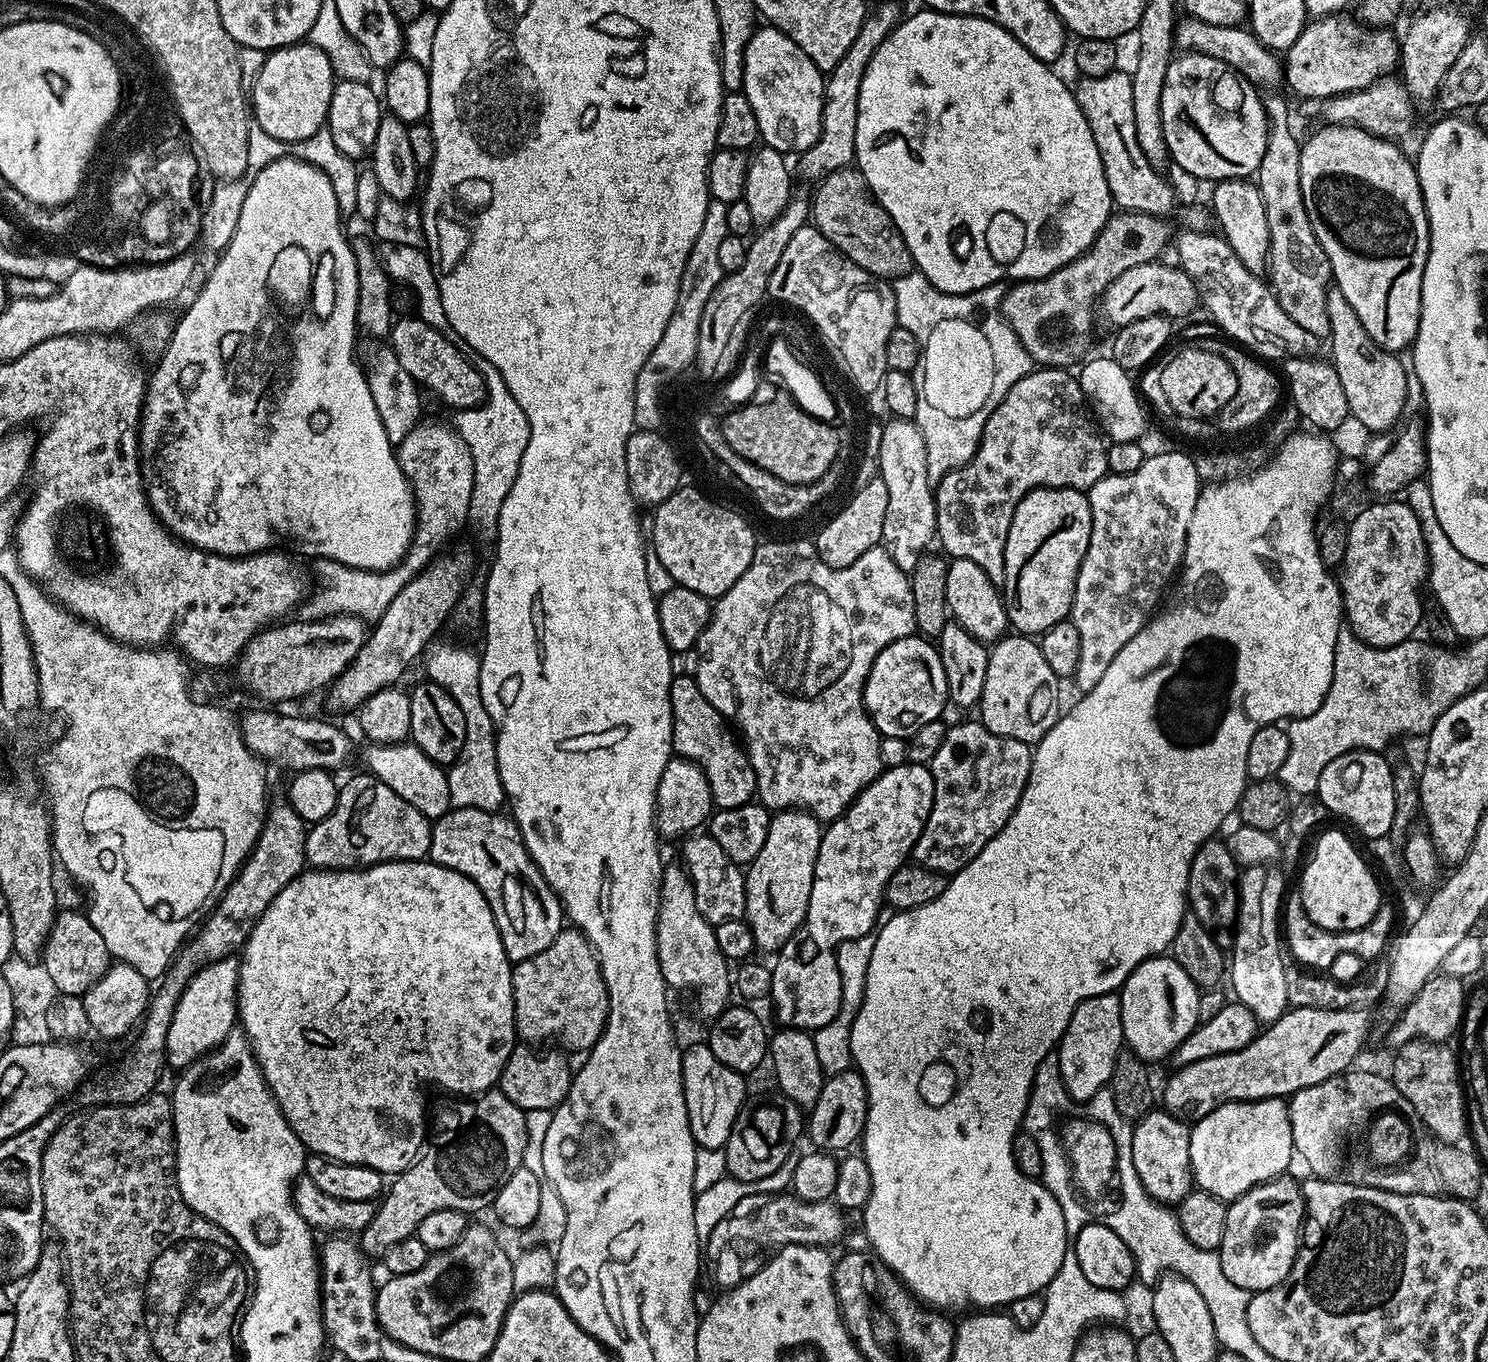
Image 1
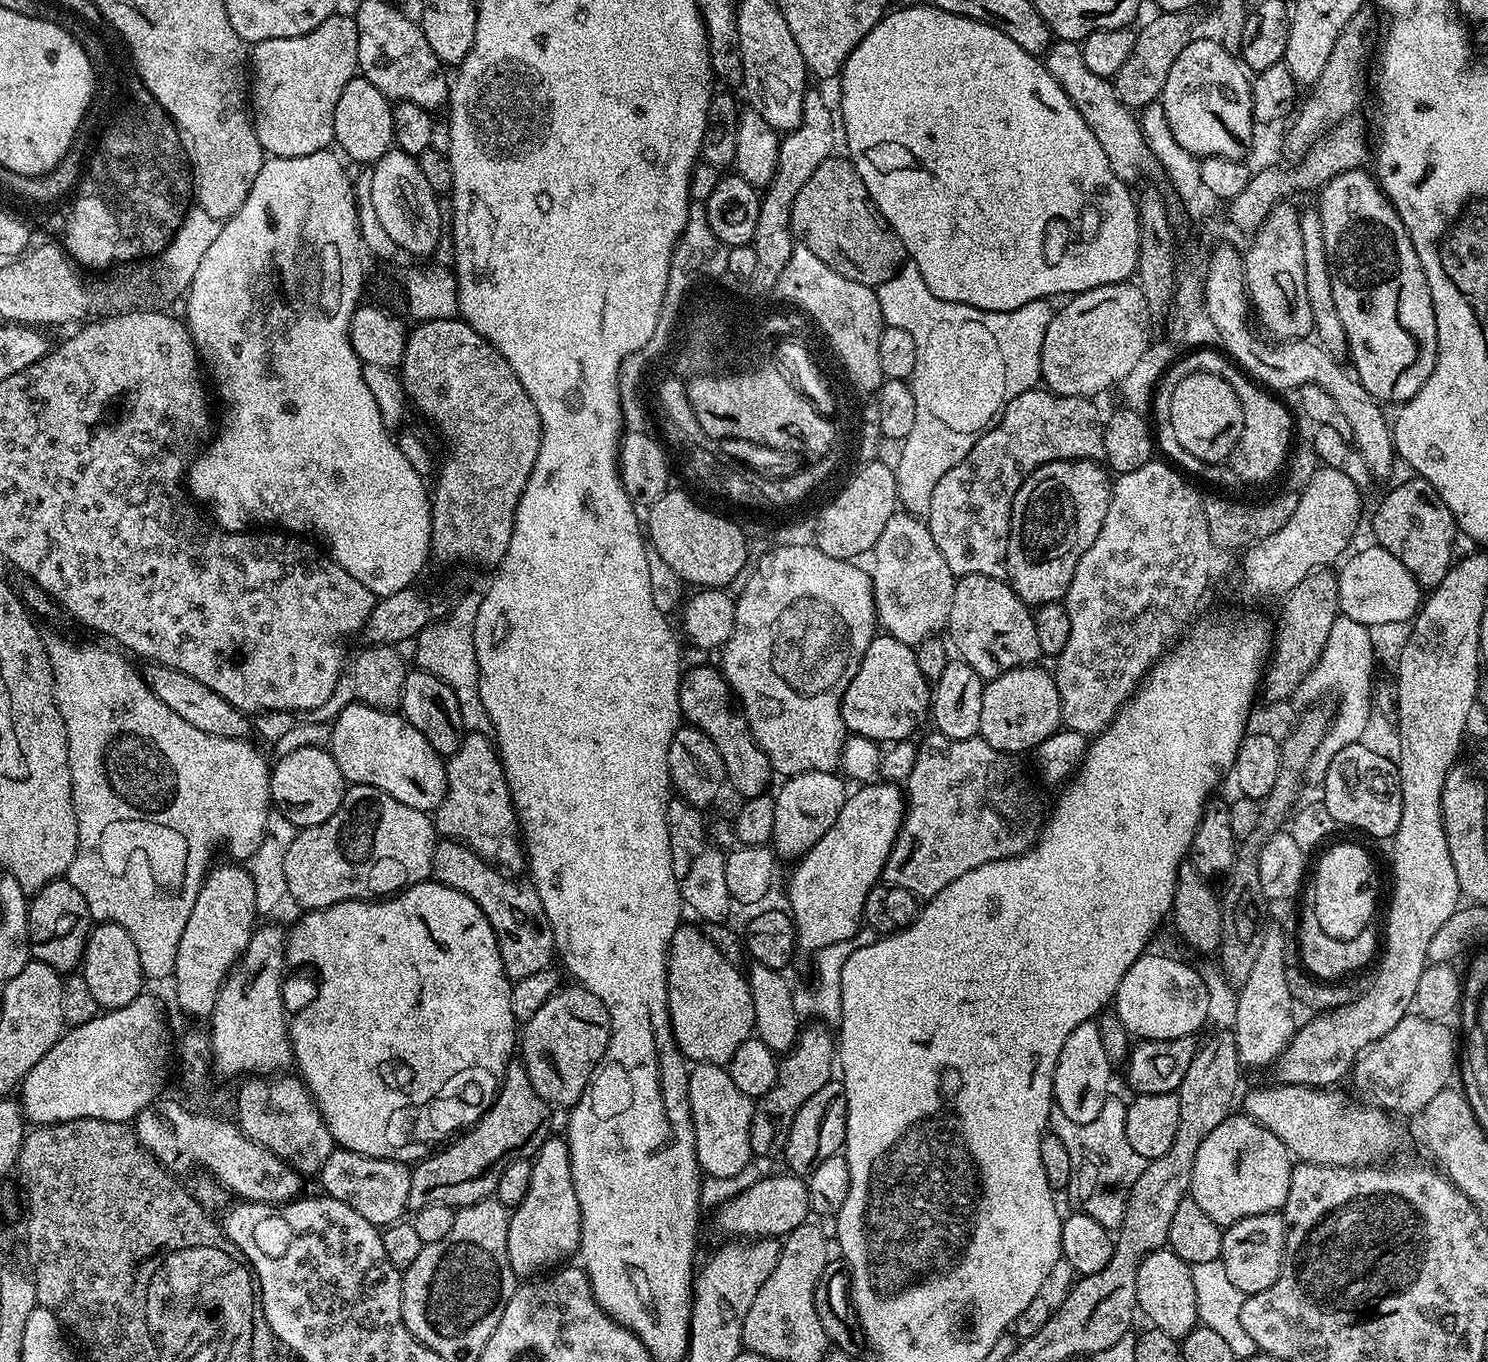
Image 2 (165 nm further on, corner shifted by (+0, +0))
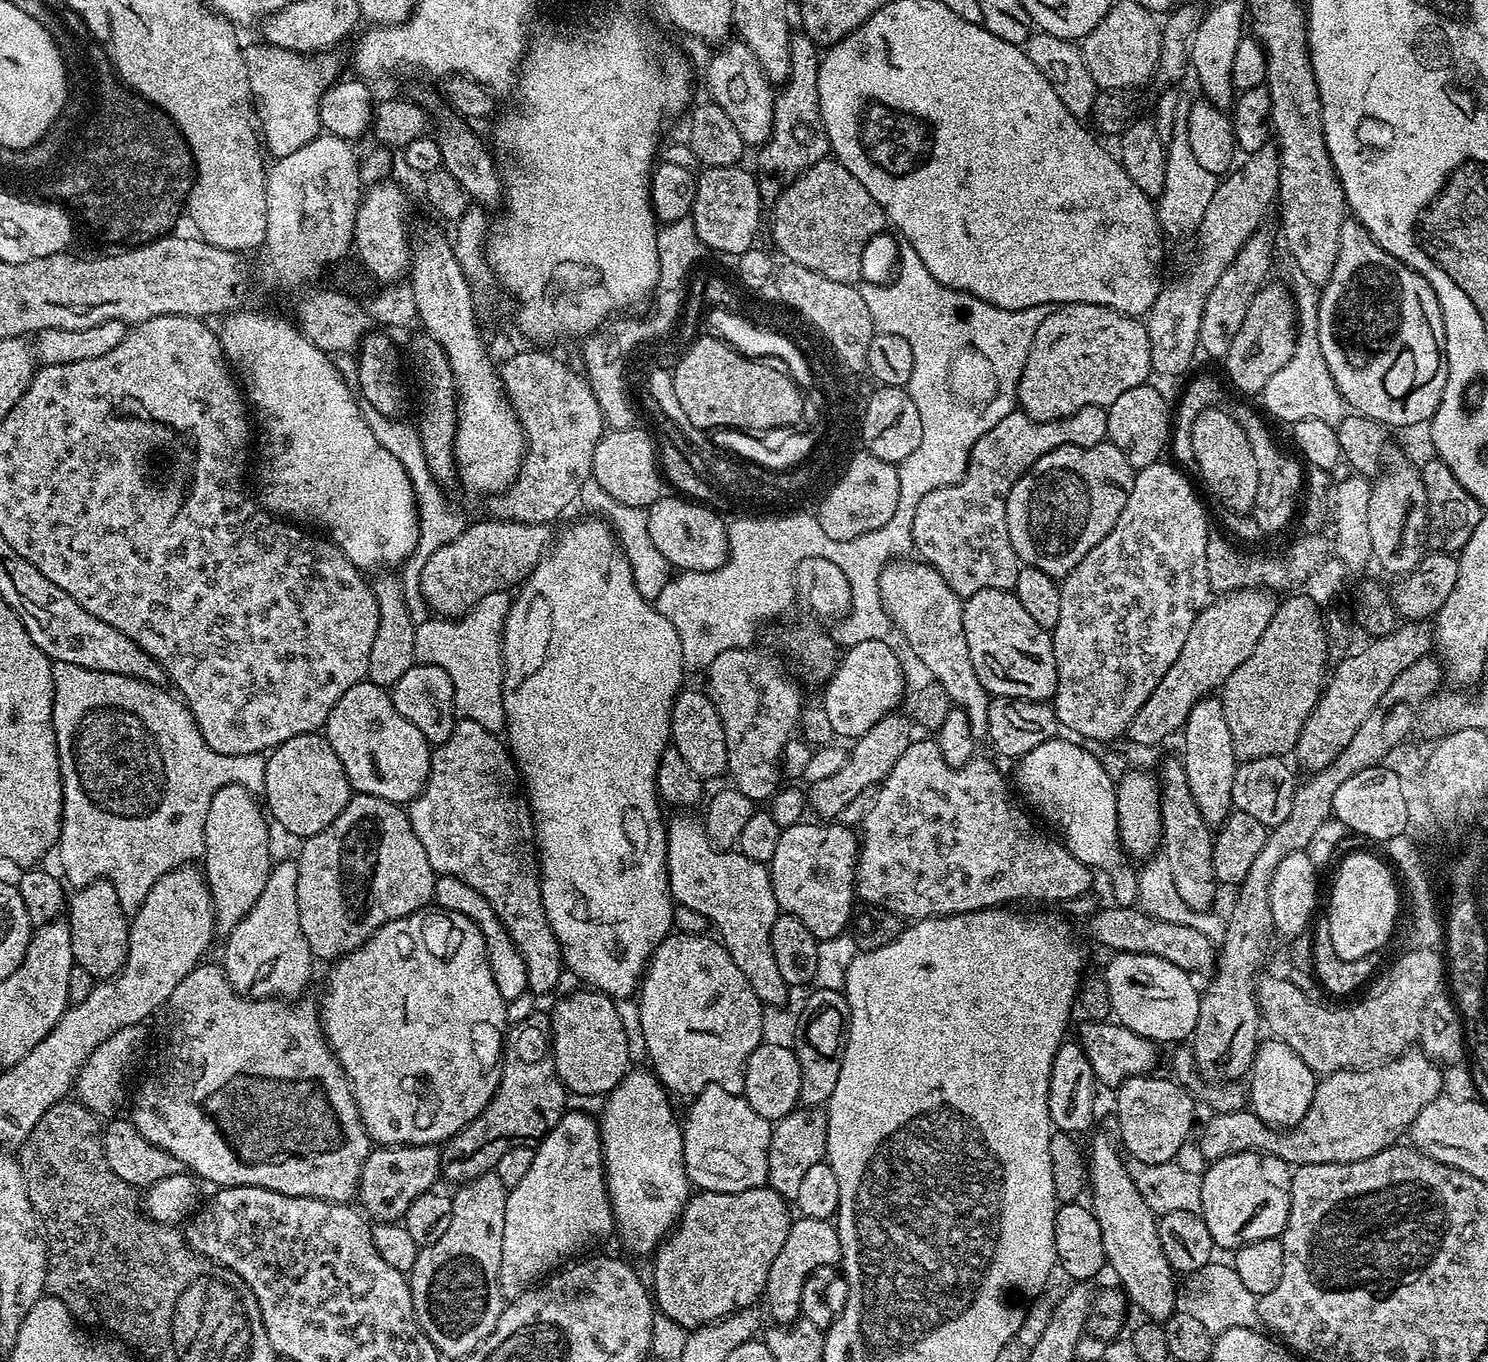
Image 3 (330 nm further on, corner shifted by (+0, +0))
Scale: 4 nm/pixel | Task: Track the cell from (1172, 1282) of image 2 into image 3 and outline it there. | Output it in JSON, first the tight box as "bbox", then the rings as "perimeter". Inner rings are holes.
{"bbox":[1086,1136,1177,1322],"perimeter":[[[1096,1136],[1086,1148],[1088,1184],[1090,1185],[1090,1207],[1098,1218],[1102,1229],[1102,1246],[1106,1250],[1106,1264],[1117,1276],[1119,1287],[1133,1305],[1145,1312],[1152,1322],[1163,1322],[1177,1311],[1176,1280],[1166,1254],[1162,1254],[1162,1242],[1158,1242],[1157,1213],[1138,1194],[1132,1174],[1121,1149],[1111,1144],[1104,1136]],[[1116,1148],[1117,1149],[1116,1149]],[[1121,1156],[1121,1157],[1120,1157]],[[1124,1160],[1125,1164],[1124,1164]]]}

